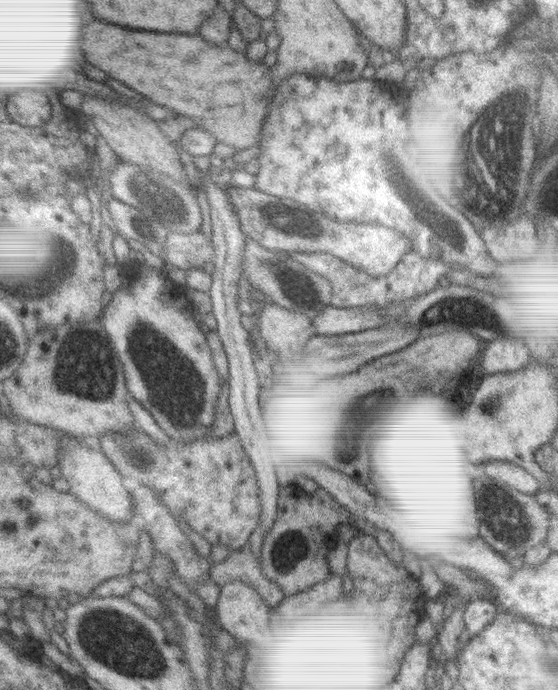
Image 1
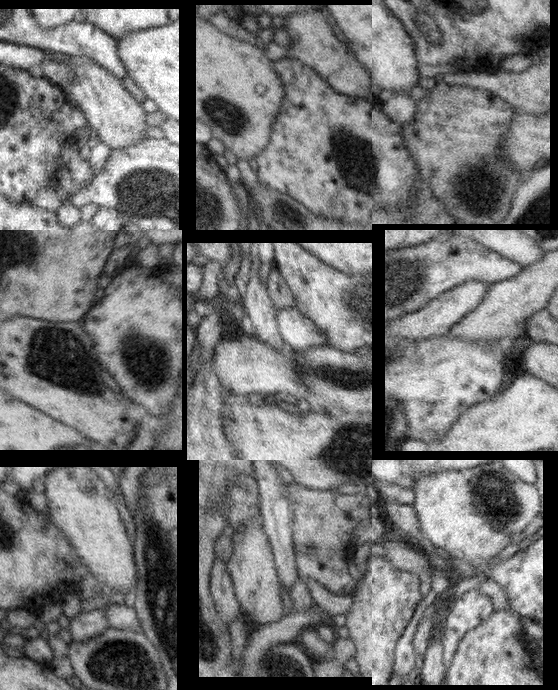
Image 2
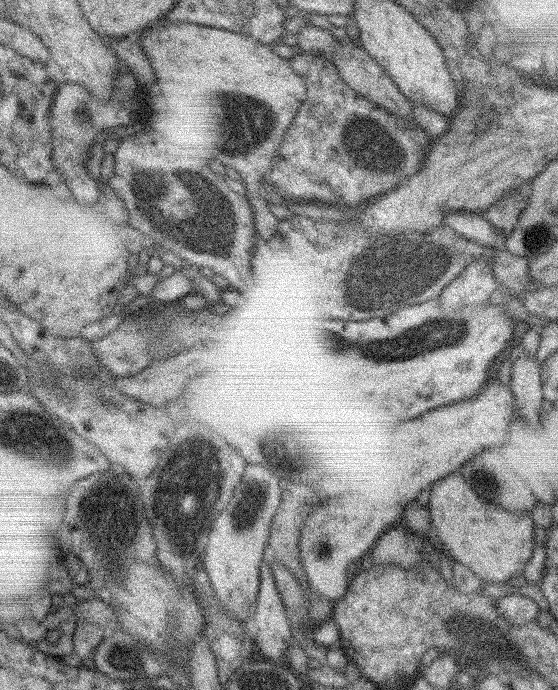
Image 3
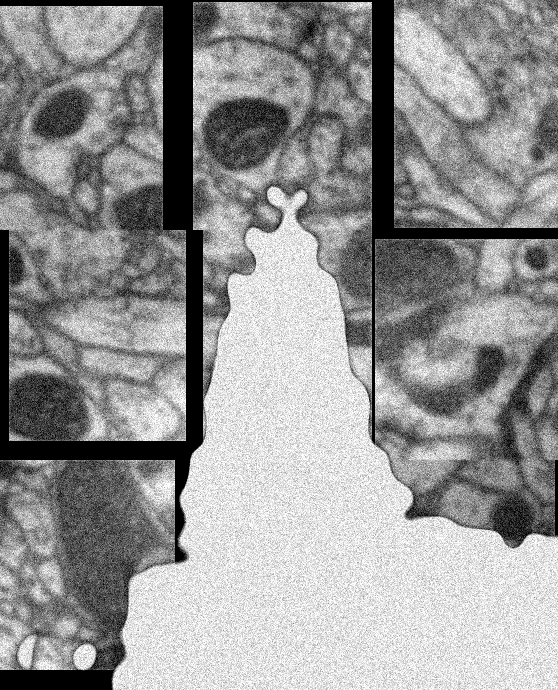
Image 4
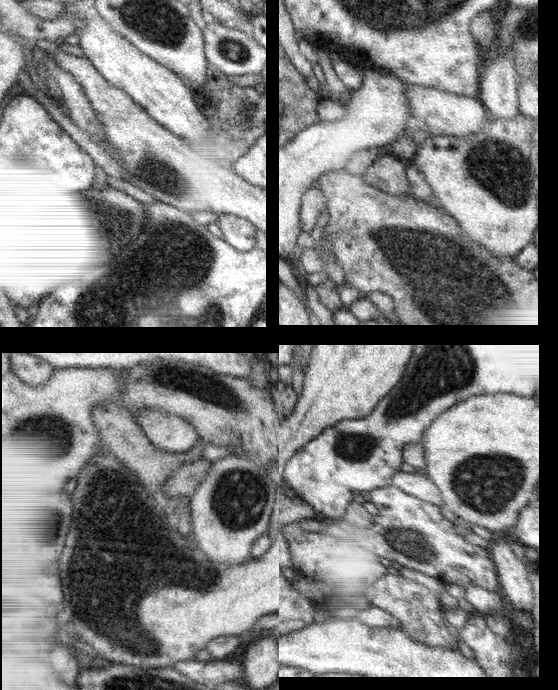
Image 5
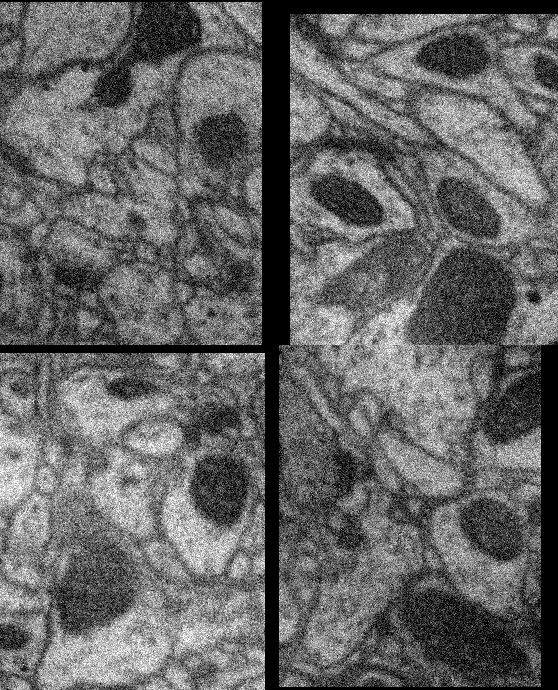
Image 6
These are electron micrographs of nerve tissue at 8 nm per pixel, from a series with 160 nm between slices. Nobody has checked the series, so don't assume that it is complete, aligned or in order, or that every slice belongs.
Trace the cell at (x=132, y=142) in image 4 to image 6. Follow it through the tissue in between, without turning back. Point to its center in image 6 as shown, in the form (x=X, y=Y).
(x=151, y=150)

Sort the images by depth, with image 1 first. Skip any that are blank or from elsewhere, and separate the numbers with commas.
1, 2, 3, 4, 5, 6

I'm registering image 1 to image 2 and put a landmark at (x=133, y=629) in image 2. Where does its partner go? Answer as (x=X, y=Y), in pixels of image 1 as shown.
(x=133, y=608)

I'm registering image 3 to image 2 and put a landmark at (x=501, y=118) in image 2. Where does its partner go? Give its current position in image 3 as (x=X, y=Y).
(x=515, y=109)

